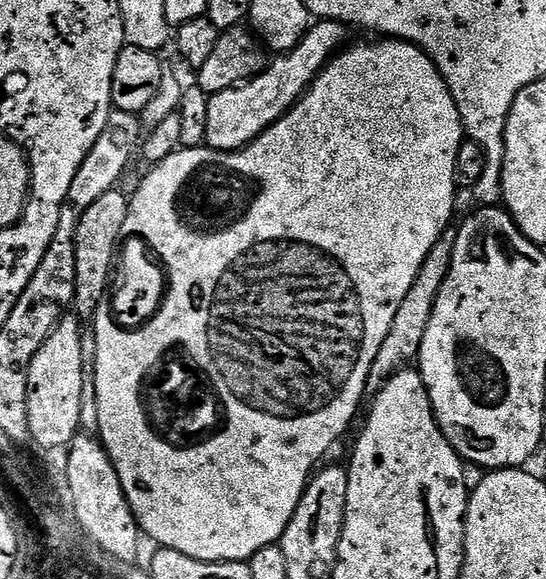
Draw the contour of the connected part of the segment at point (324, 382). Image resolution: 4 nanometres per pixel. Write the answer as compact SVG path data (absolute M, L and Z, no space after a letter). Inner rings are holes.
M394 38L380 42L384 43L364 43L361 47L352 48L349 46L343 53L329 59L327 67L317 75L311 87L300 96L291 111L286 112L278 122L270 124L253 143L247 143L241 150L230 151L230 158L226 161L229 165L238 165L239 171L248 171L248 175L257 175L264 179L264 195L260 195L260 203L256 203L252 215L248 215L248 223L240 223L240 227L227 231L225 235L200 239L200 235L184 231L184 227L180 227L179 221L176 220L176 211L172 211L176 187L184 183L184 175L188 175L188 171L192 171L196 163L216 159L216 151L207 145L181 147L180 150L170 153L170 157L166 157L149 170L152 172L145 177L144 184L136 192L131 192L129 216L126 217L122 233L141 232L155 242L172 266L172 293L166 299L168 307L159 307L159 311L152 317L153 325L141 334L123 334L118 331L112 325L107 307L103 305L98 308L94 318L98 438L104 444L104 452L110 457L118 473L130 509L140 523L141 532L147 538L149 535L160 547L186 553L186 557L194 557L198 561L217 563L235 559L246 561L254 553L258 553L258 549L271 543L279 543L280 538L284 536L286 525L290 525L290 517L294 517L296 506L300 504L300 498L304 488L308 486L314 468L321 462L319 459L347 433L348 426L364 399L364 390L370 387L372 366L378 357L378 349L382 349L382 341L386 341L386 333L390 333L390 325L394 325L394 313L398 313L402 297L410 293L410 285L414 285L414 277L418 277L418 269L422 269L422 261L426 261L426 253L430 253L434 241L438 241L440 234L451 224L448 222L452 219L452 206L456 203L456 185L458 186L456 159L459 157L460 146L466 139L458 105L424 48ZM180 341L188 345L188 349L208 371L212 371L230 407L228 431L220 439L194 451L176 451L160 443L146 427L140 405L136 401L138 383L144 371L158 359L158 355L170 343Z

